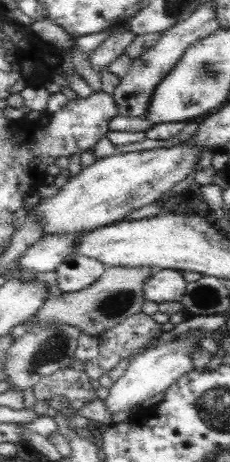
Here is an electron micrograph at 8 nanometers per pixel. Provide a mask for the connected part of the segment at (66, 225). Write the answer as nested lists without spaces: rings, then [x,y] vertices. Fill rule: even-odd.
[[[181,143],[170,146],[170,148],[158,148],[158,150],[144,150],[141,152],[118,152],[101,160],[96,159],[96,162],[91,166],[82,168],[78,175],[69,176],[69,182],[60,188],[60,192],[56,196],[41,200],[38,207],[34,208],[38,218],[42,219],[40,225],[43,228],[43,236],[78,231],[86,232],[123,221],[122,218],[128,212],[156,202],[164,192],[170,191],[171,188],[186,179],[193,172],[193,168],[202,152],[204,150],[201,150],[201,148],[193,148],[193,146]]]

